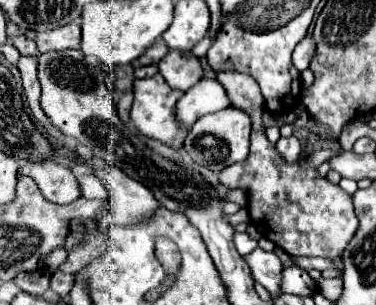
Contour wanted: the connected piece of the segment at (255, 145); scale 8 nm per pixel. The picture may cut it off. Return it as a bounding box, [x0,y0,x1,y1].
[217,71,359,261]

